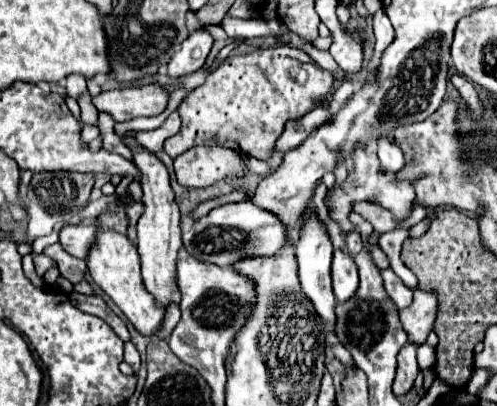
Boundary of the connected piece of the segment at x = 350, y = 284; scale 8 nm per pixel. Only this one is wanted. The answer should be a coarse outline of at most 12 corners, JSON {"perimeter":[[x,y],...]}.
{"perimeter":[[333,251],[331,279],[337,303],[357,291],[357,265]]}

